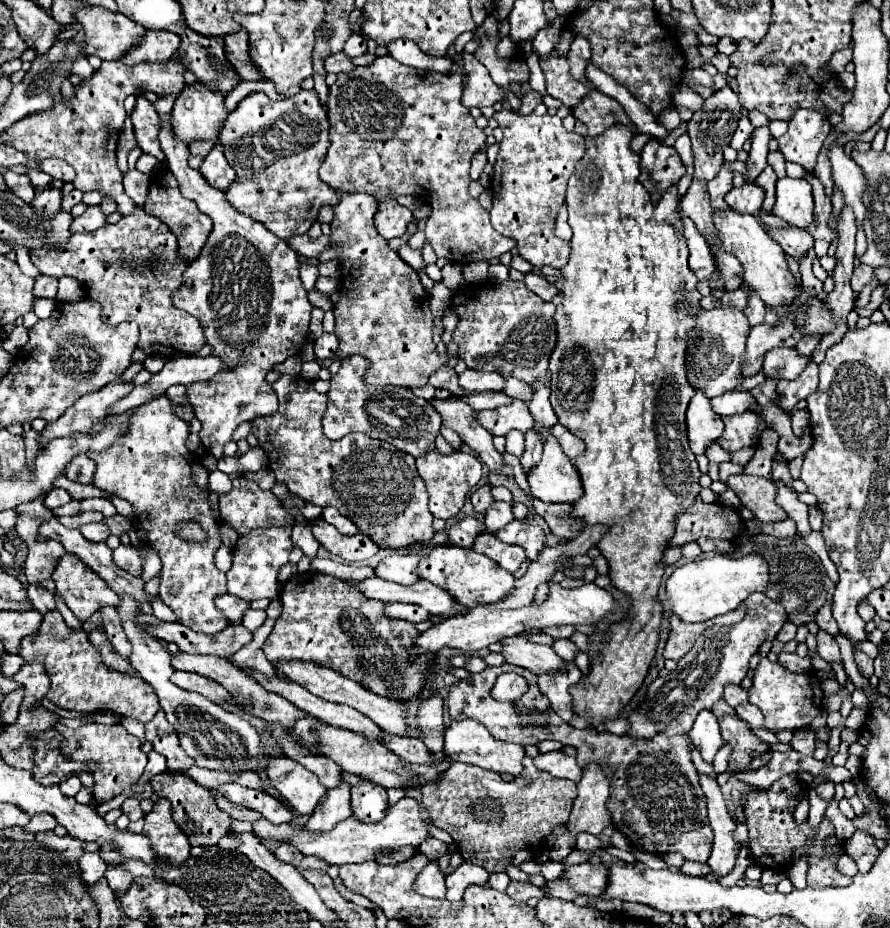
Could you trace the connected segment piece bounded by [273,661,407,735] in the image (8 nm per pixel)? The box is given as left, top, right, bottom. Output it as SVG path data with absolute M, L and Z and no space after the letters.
M277 661L273 667L275 667L275 671L279 675L285 675L289 681L299 683L301 687L309 689L313 695L317 695L317 697L321 697L325 701L331 701L331 703L343 703L343 705L349 705L349 707L357 709L359 713L369 717L377 727L381 727L385 733L407 735L407 727L405 727L407 713L397 701L375 695L375 693L369 693L369 689L365 689L357 681L351 681L351 679L343 677L341 673L337 673L333 669L325 669L321 665L313 665L313 663L305 663L305 661Z

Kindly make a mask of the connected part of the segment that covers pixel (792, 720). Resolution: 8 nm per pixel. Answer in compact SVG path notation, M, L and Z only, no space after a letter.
M761 657L759 667L755 670L753 687L749 689L749 701L757 705L765 717L765 727L771 733L779 731L799 731L811 727L811 721L823 711L823 679L835 679L835 673L829 671L805 671L805 673L791 673L779 663L771 663L769 659Z

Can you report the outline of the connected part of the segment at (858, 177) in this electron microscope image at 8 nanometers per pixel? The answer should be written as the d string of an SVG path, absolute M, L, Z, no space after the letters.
M837 141L831 143L829 159L831 159L831 167L833 167L833 181L843 191L845 205L853 207L857 221L863 221L865 205L861 201L861 195L865 191L865 177L861 173L861 167L855 161L851 161L851 157L845 155L843 147L839 147Z

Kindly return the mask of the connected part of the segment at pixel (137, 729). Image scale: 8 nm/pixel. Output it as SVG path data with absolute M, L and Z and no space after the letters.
M125 717L125 719L121 719L121 725L123 725L131 735L135 735L141 743L145 741L145 731L143 731L141 721L139 721L139 723L137 723L137 721L129 721L129 717Z

